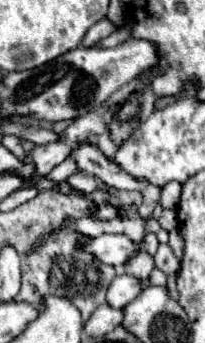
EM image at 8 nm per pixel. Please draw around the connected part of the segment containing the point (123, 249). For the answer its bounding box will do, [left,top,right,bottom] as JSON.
[77,233,159,267]

